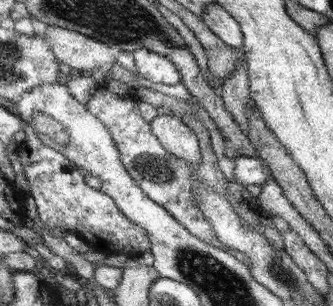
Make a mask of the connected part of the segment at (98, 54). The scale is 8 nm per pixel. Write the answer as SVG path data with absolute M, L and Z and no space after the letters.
M46 25L42 36L45 36L49 47L61 63L83 74L95 68L108 69L117 62L117 54L111 55L117 53L115 49L85 33Z

